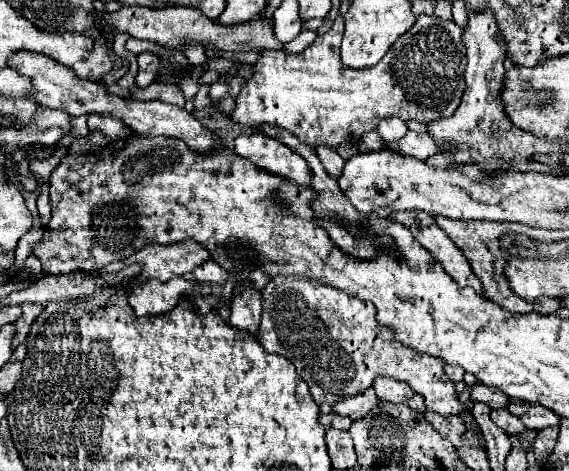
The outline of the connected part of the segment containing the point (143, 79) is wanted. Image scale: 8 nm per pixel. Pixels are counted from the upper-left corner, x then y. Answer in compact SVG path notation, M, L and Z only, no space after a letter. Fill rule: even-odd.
M145 51L145 53L139 53L137 61L139 61L139 73L135 77L135 83L139 87L147 87L149 83L155 81L155 75L157 75L157 69L159 69L159 57Z

